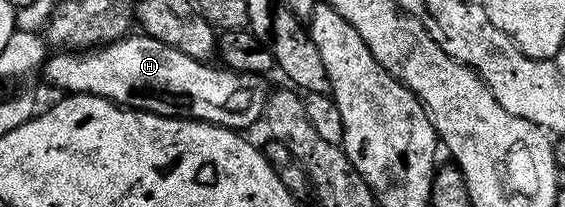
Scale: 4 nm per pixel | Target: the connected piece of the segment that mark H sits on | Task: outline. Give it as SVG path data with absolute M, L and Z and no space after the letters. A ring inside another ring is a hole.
M138 36L120 37L118 41L111 41L94 49L52 52L45 62L47 77L57 88L63 89L59 91L67 95L92 93L129 109L141 109L144 113L208 121L210 125L223 125L236 131L247 131L258 117L260 120L264 116L269 89L268 86L263 86L262 76L254 73L234 73L231 69L193 59L152 37Z

